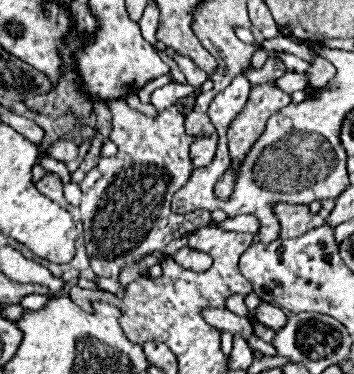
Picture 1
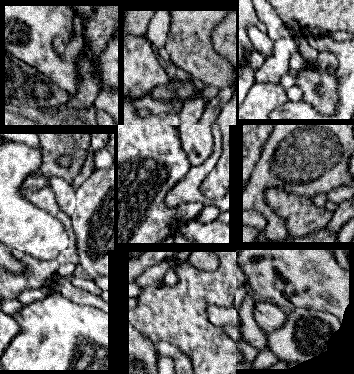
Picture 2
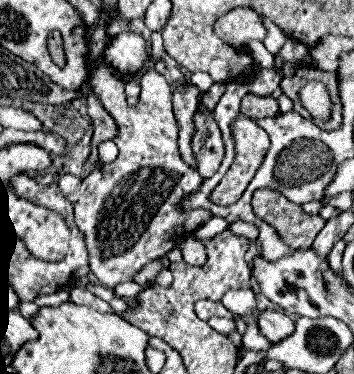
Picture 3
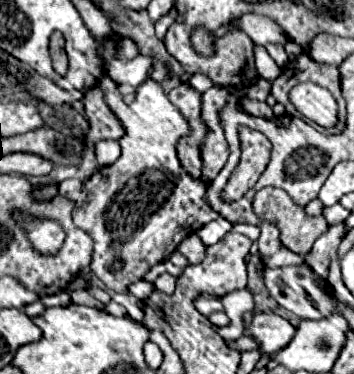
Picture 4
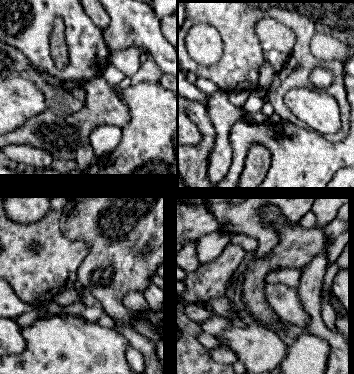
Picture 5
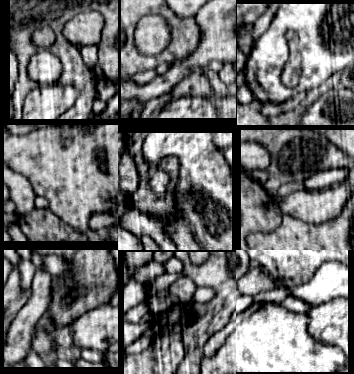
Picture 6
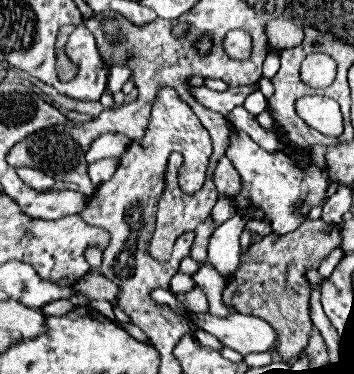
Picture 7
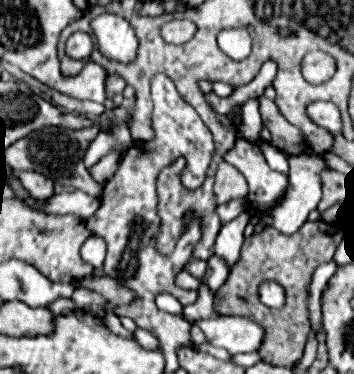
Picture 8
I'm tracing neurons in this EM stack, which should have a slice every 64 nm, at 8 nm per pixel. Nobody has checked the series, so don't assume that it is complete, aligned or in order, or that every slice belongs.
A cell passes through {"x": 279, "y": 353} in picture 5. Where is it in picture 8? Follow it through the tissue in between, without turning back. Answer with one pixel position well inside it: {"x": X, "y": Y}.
{"x": 236, "y": 335}

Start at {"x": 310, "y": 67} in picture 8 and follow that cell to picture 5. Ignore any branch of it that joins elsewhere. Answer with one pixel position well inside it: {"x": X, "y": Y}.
{"x": 321, "y": 79}

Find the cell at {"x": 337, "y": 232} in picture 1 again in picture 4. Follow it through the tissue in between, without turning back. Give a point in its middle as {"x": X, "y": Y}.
{"x": 342, "y": 294}

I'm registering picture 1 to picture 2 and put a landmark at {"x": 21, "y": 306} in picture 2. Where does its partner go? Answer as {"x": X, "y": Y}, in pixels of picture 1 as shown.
{"x": 32, "y": 310}

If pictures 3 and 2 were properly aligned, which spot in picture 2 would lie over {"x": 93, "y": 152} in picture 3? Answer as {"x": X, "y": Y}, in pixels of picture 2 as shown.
{"x": 88, "y": 161}

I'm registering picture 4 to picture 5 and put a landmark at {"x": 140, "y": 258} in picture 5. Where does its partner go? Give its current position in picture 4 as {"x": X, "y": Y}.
{"x": 155, "y": 247}

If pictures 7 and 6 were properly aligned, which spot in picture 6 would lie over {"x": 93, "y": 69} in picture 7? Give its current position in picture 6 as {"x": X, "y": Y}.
{"x": 261, "y": 73}

